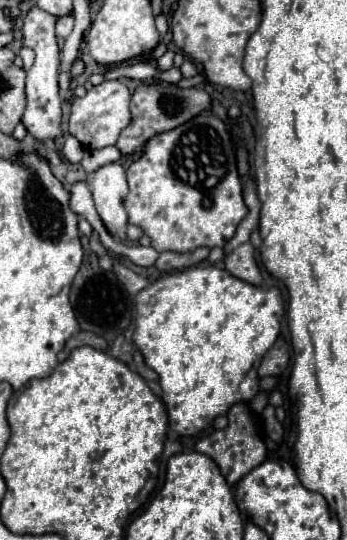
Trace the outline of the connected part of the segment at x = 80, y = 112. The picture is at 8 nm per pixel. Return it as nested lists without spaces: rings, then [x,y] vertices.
[[[107,80],[99,86],[93,86],[87,96],[75,98],[69,116],[69,134],[75,136],[87,150],[99,150],[105,146],[113,146],[121,134],[121,130],[129,124],[131,92],[119,80]]]

